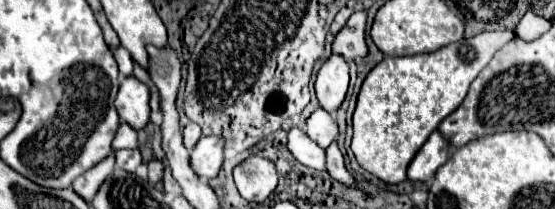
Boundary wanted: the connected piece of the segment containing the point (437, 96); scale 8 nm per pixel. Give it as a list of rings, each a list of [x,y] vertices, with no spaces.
[[[485,31],[439,51],[413,57],[383,57],[359,91],[353,113],[351,151],[357,163],[377,179],[397,185],[405,181],[407,165],[439,123],[465,99],[469,85],[487,67],[495,51],[515,37],[513,31]]]

